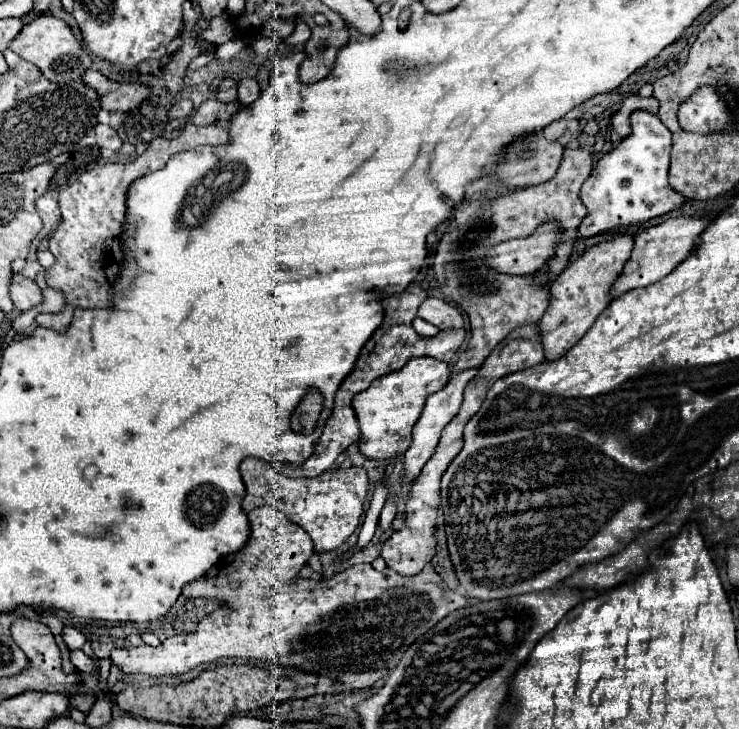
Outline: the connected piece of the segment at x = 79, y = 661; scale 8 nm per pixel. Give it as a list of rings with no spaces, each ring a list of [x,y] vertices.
[[[72,651],[70,659],[72,659],[72,663],[74,663],[74,667],[76,667],[78,671],[82,669],[82,671],[86,671],[86,673],[94,673],[94,675],[98,675],[94,661],[92,661],[88,655],[84,655],[82,651]]]

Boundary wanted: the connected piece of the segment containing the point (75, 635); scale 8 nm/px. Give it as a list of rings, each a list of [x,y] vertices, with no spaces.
[[[64,627],[62,635],[64,635],[64,643],[70,649],[82,649],[84,643],[86,643],[86,637],[78,629],[74,629],[74,627]]]

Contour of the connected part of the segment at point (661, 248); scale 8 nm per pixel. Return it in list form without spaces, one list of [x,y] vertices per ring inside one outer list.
[[[676,217],[676,219],[664,221],[662,225],[656,225],[652,229],[640,231],[638,237],[634,239],[632,257],[630,257],[630,261],[626,261],[626,265],[622,269],[624,271],[622,277],[618,277],[618,281],[614,283],[612,299],[616,299],[618,295],[624,295],[630,289],[648,287],[650,283],[656,283],[656,281],[664,279],[672,269],[676,269],[690,255],[692,247],[696,245],[696,239],[700,237],[700,233],[706,229],[708,223],[710,223],[710,219]]]

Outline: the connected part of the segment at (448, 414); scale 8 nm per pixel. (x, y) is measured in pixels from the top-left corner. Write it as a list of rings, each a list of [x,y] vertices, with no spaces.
[[[468,369],[468,371],[458,373],[456,377],[452,377],[452,379],[448,381],[448,385],[446,385],[442,391],[438,391],[438,393],[434,393],[434,395],[428,397],[426,407],[424,407],[424,411],[422,411],[422,415],[420,415],[420,421],[418,421],[418,423],[414,425],[414,429],[412,429],[410,449],[408,449],[408,451],[404,453],[404,457],[402,457],[402,461],[404,461],[404,479],[402,479],[402,481],[404,481],[404,483],[412,483],[412,481],[420,475],[424,463],[426,463],[426,461],[432,457],[432,453],[436,451],[440,433],[442,433],[442,429],[454,419],[454,415],[458,413],[458,409],[460,409],[460,405],[462,405],[464,387],[466,387],[466,383],[476,375],[476,371],[478,371],[478,369]]]

